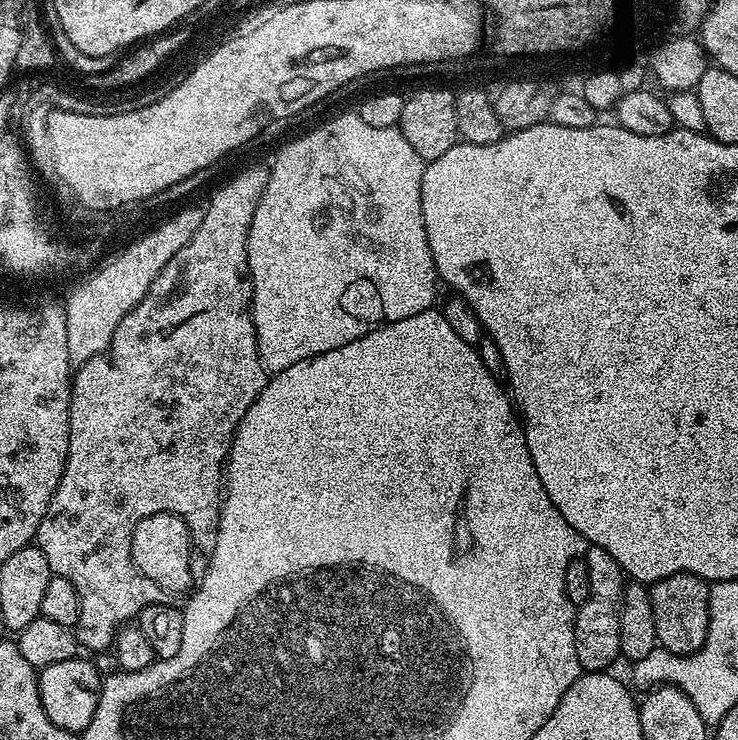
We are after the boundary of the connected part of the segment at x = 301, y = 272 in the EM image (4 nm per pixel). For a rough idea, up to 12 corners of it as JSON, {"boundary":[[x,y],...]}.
{"boundary":[[355,111],[248,228],[269,373],[431,309],[425,160]]}

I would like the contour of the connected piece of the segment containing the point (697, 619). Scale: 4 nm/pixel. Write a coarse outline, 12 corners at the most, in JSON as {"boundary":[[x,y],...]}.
{"boundary":[[675,572],[651,585],[656,643],[704,645],[709,581]]}

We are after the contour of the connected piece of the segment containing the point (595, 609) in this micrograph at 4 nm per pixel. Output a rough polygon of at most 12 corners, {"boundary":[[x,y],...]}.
{"boundary":[[589,547],[590,594],[576,608],[574,650],[585,673],[620,656],[626,577]]}

